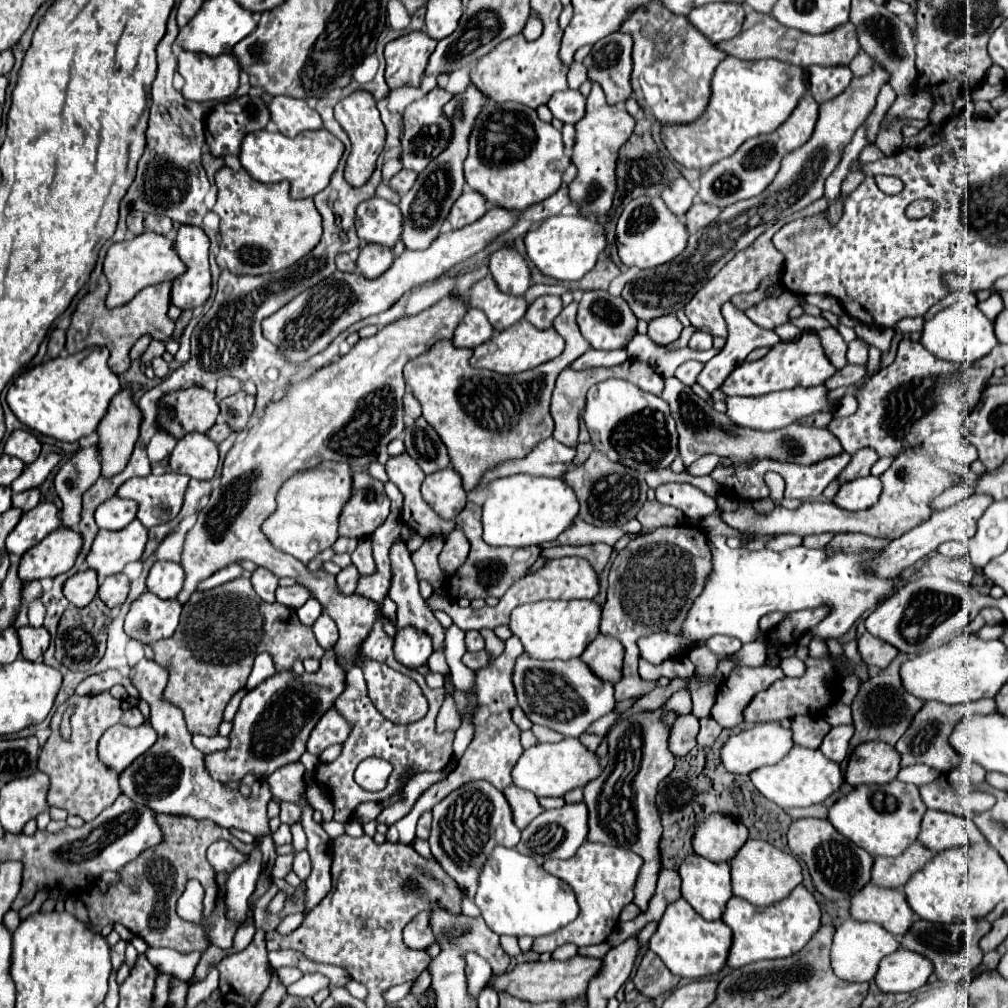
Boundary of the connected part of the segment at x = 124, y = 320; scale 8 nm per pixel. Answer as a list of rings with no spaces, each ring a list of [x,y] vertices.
[[[170,282],[148,286],[146,290],[140,290],[128,304],[108,310],[104,304],[104,298],[108,294],[108,284],[98,284],[96,290],[88,292],[80,302],[72,316],[72,324],[66,332],[66,352],[76,354],[88,346],[104,346],[110,350],[110,368],[114,374],[122,376],[130,368],[128,352],[136,344],[136,340],[144,334],[148,334],[152,340],[166,342],[166,338],[172,336],[174,322],[168,318],[168,306],[170,306]]]

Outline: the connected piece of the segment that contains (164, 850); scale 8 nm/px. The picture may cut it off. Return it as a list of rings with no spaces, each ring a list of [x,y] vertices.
[[[158,814],[158,826],[162,830],[162,842],[150,850],[144,850],[138,858],[128,862],[120,872],[120,880],[110,884],[108,890],[102,890],[94,884],[82,894],[82,902],[88,908],[90,922],[96,928],[110,924],[122,924],[132,934],[140,936],[150,948],[172,948],[176,952],[188,954],[194,950],[206,950],[208,940],[203,928],[194,926],[192,922],[182,920],[176,914],[176,900],[180,898],[188,880],[198,880],[204,890],[206,898],[203,900],[204,915],[208,916],[216,904],[218,886],[214,868],[206,860],[206,850],[216,840],[228,840],[238,852],[248,854],[254,846],[242,844],[236,840],[230,830],[210,822],[210,820],[196,820],[190,816],[172,816],[172,814]]]

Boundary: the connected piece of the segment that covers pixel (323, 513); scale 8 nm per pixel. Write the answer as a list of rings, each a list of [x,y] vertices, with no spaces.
[[[320,462],[314,468],[290,476],[276,496],[276,510],[270,514],[262,532],[282,552],[308,564],[316,554],[330,548],[338,538],[338,514],[350,498],[350,466],[344,462]]]

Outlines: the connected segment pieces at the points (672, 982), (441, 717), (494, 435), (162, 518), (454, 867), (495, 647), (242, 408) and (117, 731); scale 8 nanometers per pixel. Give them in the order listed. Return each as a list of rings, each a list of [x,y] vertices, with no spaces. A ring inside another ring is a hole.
[[[648,950],[642,956],[642,962],[640,962],[632,982],[642,992],[642,996],[658,998],[658,996],[666,994],[668,990],[672,990],[680,982],[680,978],[674,976],[652,950]]]
[[[452,688],[436,718],[436,730],[446,732],[446,730],[456,730],[458,726],[460,726],[460,714],[458,714],[458,708],[454,702],[454,688]]]
[[[576,302],[564,306],[554,320],[554,330],[566,340],[564,352],[542,366],[516,376],[472,368],[468,360],[473,351],[454,348],[452,342],[438,342],[430,354],[422,354],[404,366],[406,384],[422,406],[422,418],[430,422],[448,448],[452,468],[462,476],[468,492],[478,486],[482,470],[488,470],[506,458],[526,456],[538,442],[552,436],[554,420],[550,414],[550,396],[554,380],[590,348],[574,322],[574,310]]]
[[[174,472],[132,478],[118,490],[118,496],[136,500],[140,504],[138,520],[146,528],[152,528],[176,518],[182,508],[188,480],[190,478]]]
[[[486,780],[466,782],[448,794],[442,802],[434,806],[434,822],[428,838],[432,856],[444,868],[444,872],[458,884],[458,888],[474,898],[474,890],[478,886],[478,870],[486,862],[490,850],[494,846],[514,848],[520,842],[520,830],[512,820],[510,804],[504,794],[496,790]]]
[[[480,630],[480,634],[482,634],[484,640],[486,640],[486,652],[490,654],[490,664],[492,664],[492,662],[502,654],[502,650],[504,650],[504,642],[498,640],[498,638],[494,636],[492,630]]]
[[[246,392],[232,394],[220,402],[220,414],[234,432],[246,428],[252,412],[254,412],[254,396]]]
[[[116,724],[110,730],[106,730],[104,736],[100,738],[98,752],[102,762],[120,774],[154,742],[156,742],[156,732],[148,724],[136,728]]]

